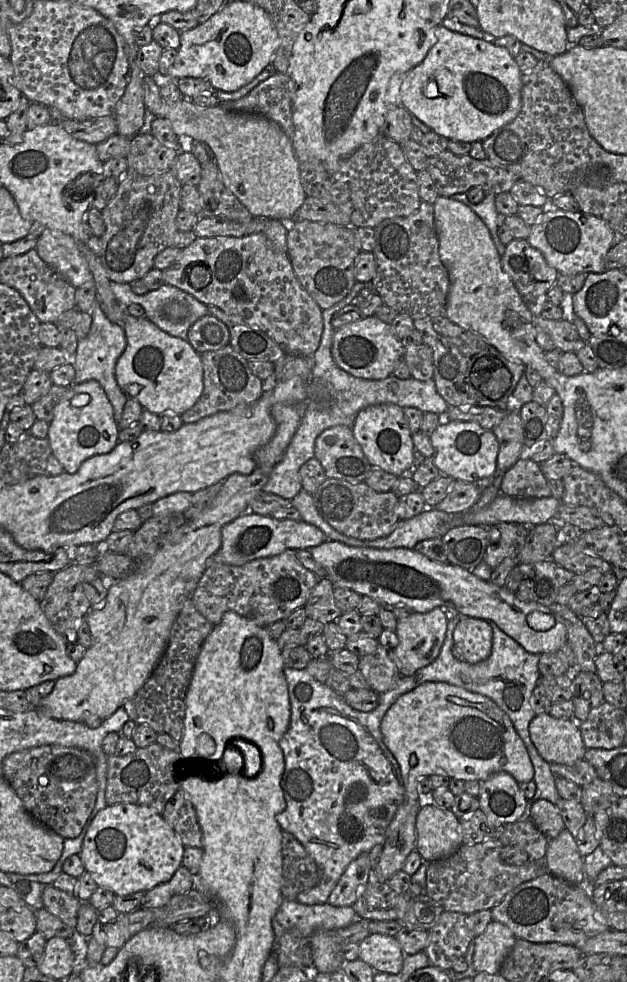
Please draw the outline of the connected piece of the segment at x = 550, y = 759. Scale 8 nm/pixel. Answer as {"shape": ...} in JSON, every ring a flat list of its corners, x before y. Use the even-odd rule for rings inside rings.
{"shape":[[536,715,529,724,529,734,539,755,549,764,573,764,583,759,587,750,574,719]]}

